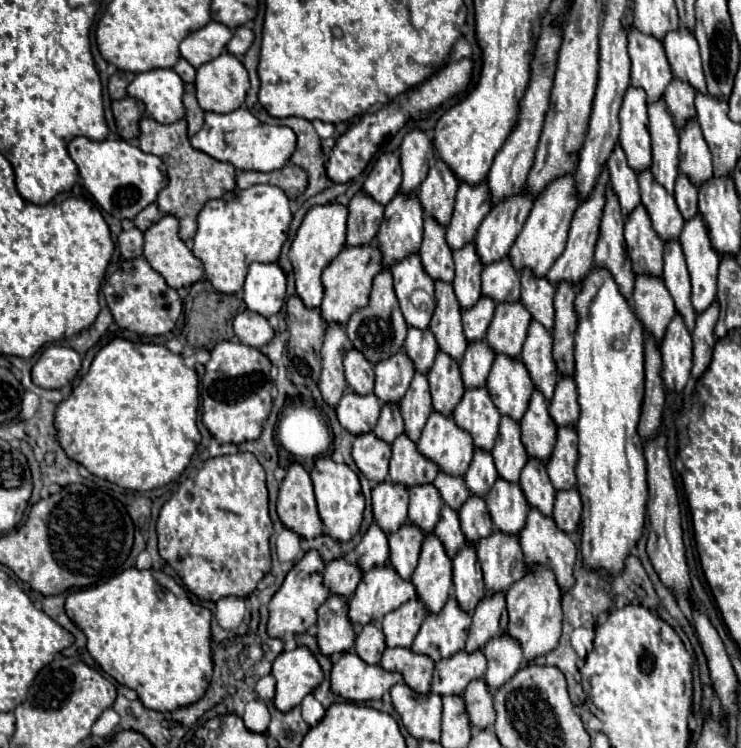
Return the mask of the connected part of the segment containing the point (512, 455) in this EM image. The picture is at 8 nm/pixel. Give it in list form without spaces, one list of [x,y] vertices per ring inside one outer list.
[[[506,415],[500,421],[500,435],[492,449],[492,457],[496,463],[498,477],[510,483],[518,483],[520,471],[528,461],[528,455],[520,441],[520,425]]]

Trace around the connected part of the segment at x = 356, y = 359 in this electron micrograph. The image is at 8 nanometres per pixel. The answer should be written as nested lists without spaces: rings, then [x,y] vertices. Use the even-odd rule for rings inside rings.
[[[350,349],[344,359],[346,381],[358,395],[368,395],[374,391],[374,367],[356,349]]]

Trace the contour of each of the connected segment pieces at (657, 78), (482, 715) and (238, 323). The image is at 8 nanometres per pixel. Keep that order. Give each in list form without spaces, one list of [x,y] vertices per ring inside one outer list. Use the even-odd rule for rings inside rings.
[[[632,25],[628,31],[628,55],[632,61],[632,85],[642,87],[648,101],[658,101],[674,77],[664,43]]]
[[[482,679],[472,681],[466,687],[462,697],[464,697],[464,705],[466,705],[466,713],[468,713],[472,729],[476,729],[476,731],[492,729],[496,711],[494,711],[494,703],[492,703],[492,693],[486,687],[486,683]]]
[[[242,311],[234,317],[234,333],[244,345],[250,345],[256,349],[266,345],[274,337],[274,331],[268,325],[266,317],[256,315],[254,311]]]

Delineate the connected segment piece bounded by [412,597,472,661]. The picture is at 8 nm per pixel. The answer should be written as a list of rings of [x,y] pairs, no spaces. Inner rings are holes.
[[[450,597],[438,615],[426,615],[420,633],[414,639],[412,651],[428,655],[432,661],[446,659],[448,655],[464,649],[470,623],[470,615],[460,609],[454,597]]]

